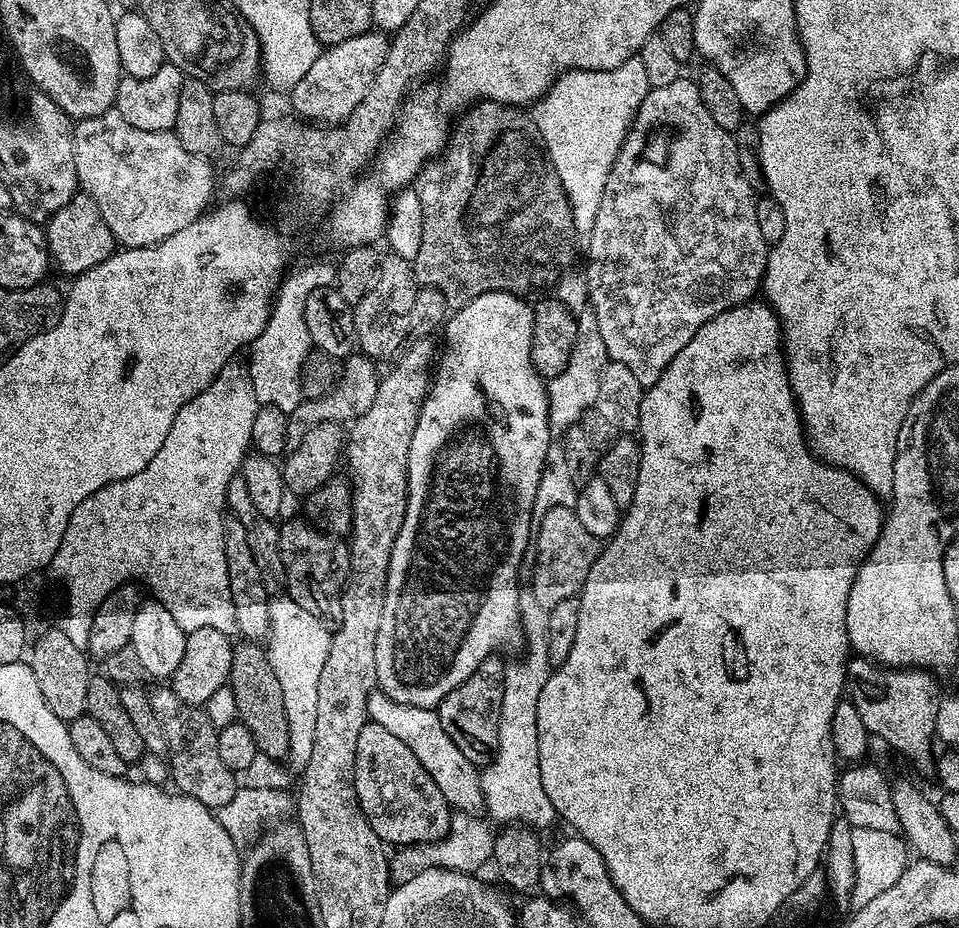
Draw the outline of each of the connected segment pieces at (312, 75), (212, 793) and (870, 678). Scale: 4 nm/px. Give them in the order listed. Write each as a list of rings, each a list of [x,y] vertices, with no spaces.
[[[369,30],[358,34],[358,38],[346,38],[346,42],[327,45],[318,58],[314,58],[314,66],[298,78],[291,90],[292,108],[299,119],[304,122],[315,122],[320,126],[340,124],[362,102],[366,90],[370,90],[370,82],[374,82],[374,74],[378,74],[378,66],[386,62],[386,54],[390,40],[379,30]]]
[[[171,686],[156,687],[160,688],[151,689],[148,698],[154,715],[162,725],[162,734],[166,734],[166,763],[170,769],[171,783],[176,783],[175,791],[213,810],[226,806],[226,802],[234,798],[238,776],[225,766],[218,755],[218,728],[212,724],[203,707],[195,708],[182,702]]]
[[[852,658],[848,661],[848,678],[846,692],[852,705],[862,714],[862,722],[866,722],[869,733],[873,737],[881,736],[890,747],[904,756],[909,756],[918,767],[924,768],[933,763],[932,746],[935,734],[935,716],[942,697],[942,691],[936,685],[937,677],[923,668],[889,668],[876,663],[875,660]]]

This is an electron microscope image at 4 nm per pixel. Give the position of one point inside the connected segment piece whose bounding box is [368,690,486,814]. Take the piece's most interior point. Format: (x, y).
(425, 740)

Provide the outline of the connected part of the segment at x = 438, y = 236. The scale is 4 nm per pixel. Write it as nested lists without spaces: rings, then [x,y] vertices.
[[[481,100],[465,108],[452,125],[444,151],[417,171],[414,187],[418,194],[418,202],[422,202],[422,246],[418,246],[416,259],[411,261],[412,272],[416,275],[417,285],[438,290],[453,309],[474,302],[474,298],[482,298],[482,294],[491,292],[528,294],[524,292],[540,292],[543,288],[551,289],[560,281],[560,277],[573,267],[572,259],[576,256],[578,237],[572,225],[570,202],[566,198],[566,190],[562,190],[562,182],[554,166],[548,161],[548,153],[544,151],[540,132],[536,129],[531,115],[523,107],[499,104],[493,100]]]

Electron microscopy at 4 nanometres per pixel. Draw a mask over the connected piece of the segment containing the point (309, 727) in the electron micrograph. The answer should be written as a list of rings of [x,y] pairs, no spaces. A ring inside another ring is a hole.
[[[287,594],[269,599],[269,632],[266,637],[268,661],[282,686],[282,703],[286,706],[286,726],[290,730],[290,746],[286,761],[296,774],[303,773],[314,750],[314,729],[318,719],[318,678],[326,654],[330,654],[332,632],[319,616],[302,610]]]

